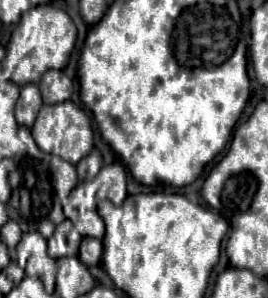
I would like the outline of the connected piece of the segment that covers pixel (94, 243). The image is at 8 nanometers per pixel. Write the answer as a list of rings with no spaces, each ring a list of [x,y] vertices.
[[[84,237],[80,245],[80,261],[84,265],[100,265],[102,259],[102,239],[94,237]]]

